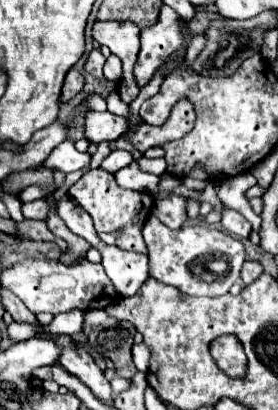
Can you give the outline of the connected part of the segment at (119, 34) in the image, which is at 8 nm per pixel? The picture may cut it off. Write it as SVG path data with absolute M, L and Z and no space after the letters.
M97 21L93 25L93 39L99 45L107 45L123 63L123 83L125 91L119 91L119 97L129 105L137 95L139 87L133 77L133 65L139 53L139 35L141 29L131 21Z

